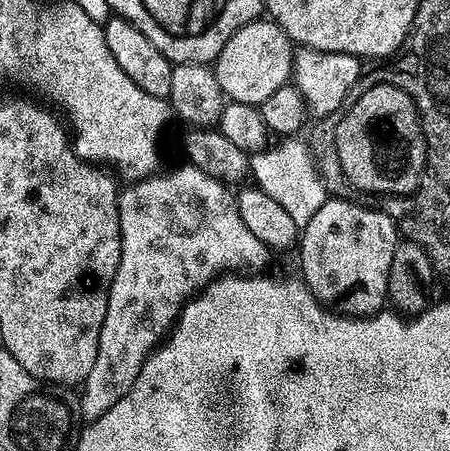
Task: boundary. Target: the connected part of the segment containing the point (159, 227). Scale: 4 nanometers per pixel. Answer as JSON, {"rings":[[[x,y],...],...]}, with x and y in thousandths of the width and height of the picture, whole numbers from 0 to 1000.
{"rings":[[[413,357],[400,361],[400,370],[389,370],[382,379],[362,375],[347,386],[329,388],[324,397],[298,399],[289,410],[271,417],[264,435],[269,579],[260,588],[260,605],[251,614],[251,632],[242,641],[238,683],[233,685],[233,712],[224,721],[224,747],[216,756],[216,794],[207,800],[207,818],[198,818],[198,836],[180,854],[176,916],[187,931],[200,933],[224,925],[224,916],[233,916],[251,898],[260,898],[260,889],[269,889],[269,880],[278,880],[278,871],[287,871],[287,863],[296,854],[296,845],[304,845],[304,827],[313,827],[318,805],[329,787],[362,758],[367,745],[378,736],[380,727],[387,725],[389,712],[398,705],[398,694],[407,687],[407,676],[418,663],[427,661],[436,650],[449,647],[451,639],[458,636],[471,619],[498,608],[498,603],[576,605],[591,594],[584,590],[593,583],[598,550],[553,512],[551,501],[544,499],[544,492],[536,486],[536,472],[529,470],[524,435],[518,430],[516,417],[498,406],[496,399],[476,397],[464,384],[438,375],[424,361]]]}

